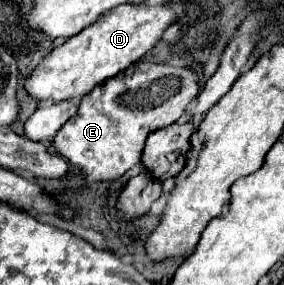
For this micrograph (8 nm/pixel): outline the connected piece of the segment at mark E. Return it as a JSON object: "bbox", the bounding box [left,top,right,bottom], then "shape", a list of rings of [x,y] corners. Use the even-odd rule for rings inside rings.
{"bbox":[25,62,199,182],"shape":[[[137,62],[103,84],[97,84],[91,94],[81,98],[79,110],[77,102],[71,100],[37,108],[25,122],[25,136],[33,142],[51,140],[55,136],[55,152],[77,168],[87,182],[117,180],[139,164],[149,132],[171,126],[187,112],[187,106],[199,92],[197,80],[197,74],[187,68]],[[73,112],[77,114],[73,116]]]}

